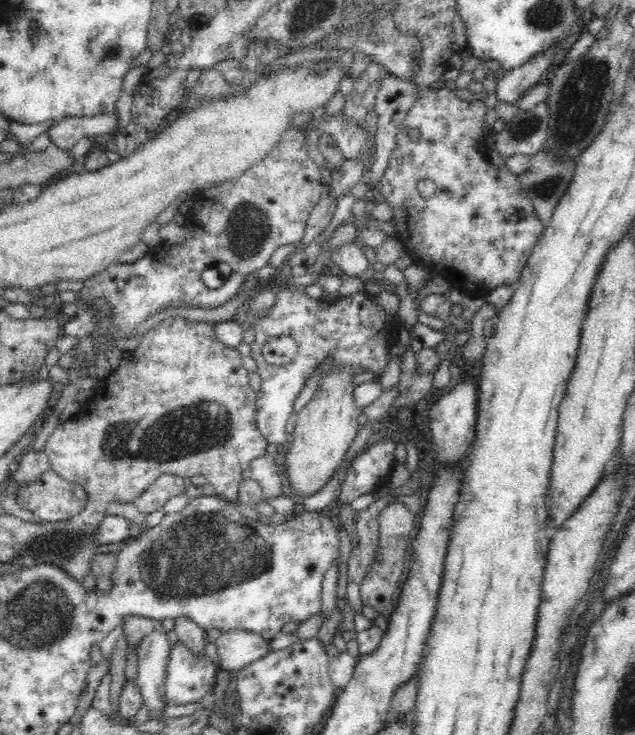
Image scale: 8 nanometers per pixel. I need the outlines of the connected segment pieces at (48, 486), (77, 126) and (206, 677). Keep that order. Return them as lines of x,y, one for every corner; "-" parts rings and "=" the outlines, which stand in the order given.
46,470
38,476
30,486
20,490
17,494
17,503
26,510
30,510
42,521
62,521
76,516
87,503
87,495
78,484
64,480
54,470
=
117,112
94,116
65,117
46,130
52,145
62,150
71,150
82,138
93,137
102,141
114,134
118,124
=
177,642
170,648
167,664
167,673
164,681
163,699
168,705
198,704
198,701
213,690
216,682
216,672
220,665
214,664
207,654
192,654
181,642

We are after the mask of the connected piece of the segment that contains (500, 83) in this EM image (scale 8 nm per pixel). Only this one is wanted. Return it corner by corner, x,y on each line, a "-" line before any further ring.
552,45
551,49
532,57
521,67
505,71
505,75
496,81
497,100
516,104
524,93
546,79
546,70
556,52
556,45

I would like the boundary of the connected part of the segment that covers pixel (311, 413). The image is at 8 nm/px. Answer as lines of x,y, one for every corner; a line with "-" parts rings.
350,366
334,368
319,380
318,391
292,420
292,442
284,460
292,493
297,496
306,498
322,490
356,438
358,417
362,412
354,403
352,379

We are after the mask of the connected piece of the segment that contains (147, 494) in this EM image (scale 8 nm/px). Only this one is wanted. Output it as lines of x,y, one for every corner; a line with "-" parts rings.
162,474
140,497
134,498
133,504
147,515
162,510
168,499
185,492
184,480
180,476

